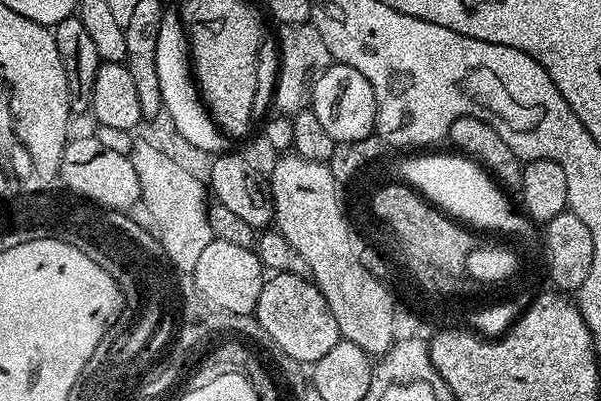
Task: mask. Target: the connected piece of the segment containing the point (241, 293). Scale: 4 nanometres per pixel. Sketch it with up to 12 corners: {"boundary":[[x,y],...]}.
{"boundary":[[211,240],[192,271],[222,312],[249,317],[267,277],[253,249]]}

